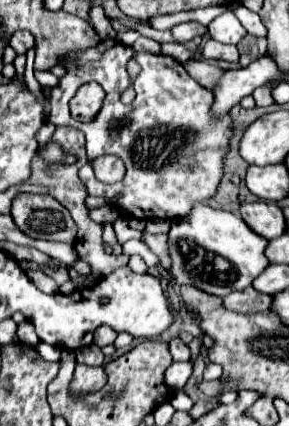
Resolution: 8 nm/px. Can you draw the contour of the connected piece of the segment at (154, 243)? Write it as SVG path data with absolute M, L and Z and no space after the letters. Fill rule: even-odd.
M145 233L145 243L151 247L151 251L161 259L161 265L167 269L171 267L171 259L167 255L167 233L161 233L161 235L151 235L151 233Z

